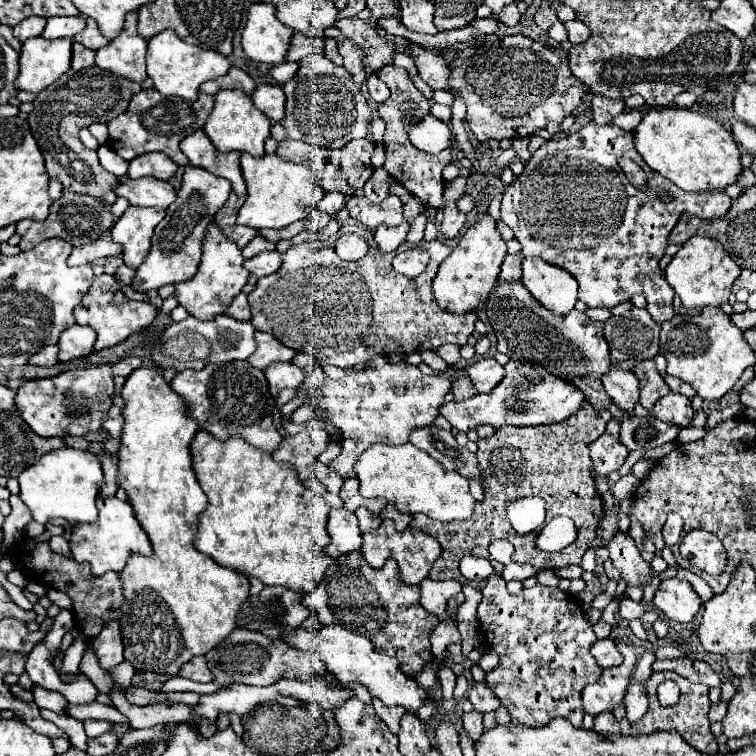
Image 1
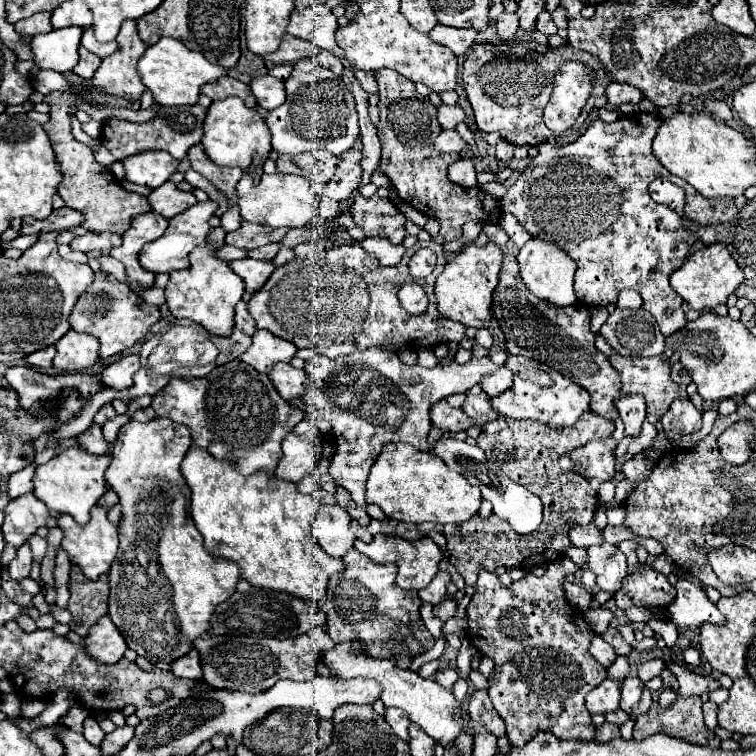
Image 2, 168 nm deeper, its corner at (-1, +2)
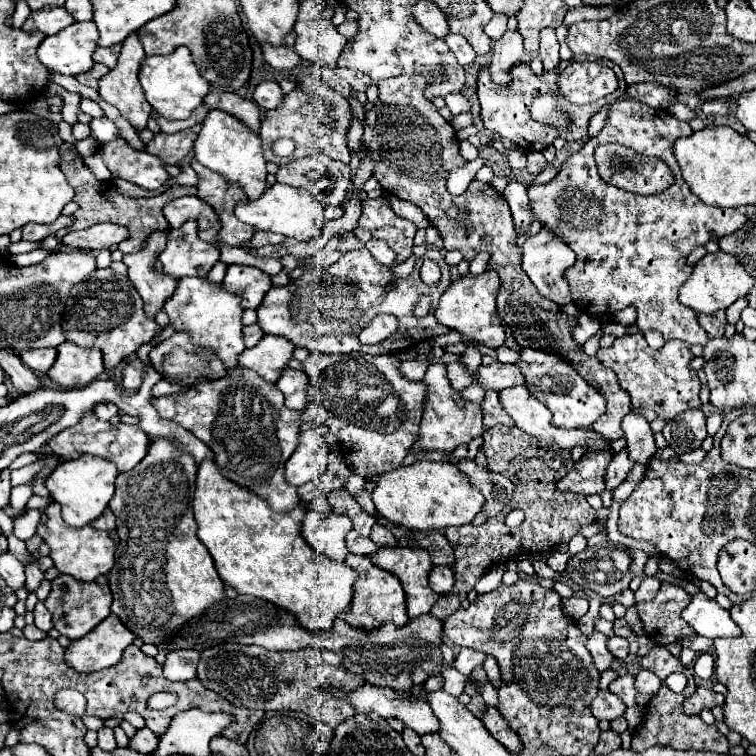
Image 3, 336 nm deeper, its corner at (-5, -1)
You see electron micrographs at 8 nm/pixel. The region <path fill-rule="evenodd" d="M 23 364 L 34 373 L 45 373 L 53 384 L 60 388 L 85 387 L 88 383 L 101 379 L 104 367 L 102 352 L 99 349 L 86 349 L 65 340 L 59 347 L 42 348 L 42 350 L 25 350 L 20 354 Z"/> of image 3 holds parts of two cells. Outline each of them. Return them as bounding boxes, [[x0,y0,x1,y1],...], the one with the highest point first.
[[46,340,106,387],[20,348,57,373]]

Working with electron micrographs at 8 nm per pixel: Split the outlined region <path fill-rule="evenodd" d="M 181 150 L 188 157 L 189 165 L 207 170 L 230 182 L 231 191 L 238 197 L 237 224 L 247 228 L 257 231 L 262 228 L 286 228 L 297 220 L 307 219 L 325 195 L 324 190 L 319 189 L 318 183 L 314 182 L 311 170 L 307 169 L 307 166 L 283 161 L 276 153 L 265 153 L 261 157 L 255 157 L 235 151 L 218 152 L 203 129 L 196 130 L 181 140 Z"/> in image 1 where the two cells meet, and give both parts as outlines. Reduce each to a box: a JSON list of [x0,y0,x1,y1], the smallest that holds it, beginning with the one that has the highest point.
[[181,129,247,211],[236,153,325,231]]

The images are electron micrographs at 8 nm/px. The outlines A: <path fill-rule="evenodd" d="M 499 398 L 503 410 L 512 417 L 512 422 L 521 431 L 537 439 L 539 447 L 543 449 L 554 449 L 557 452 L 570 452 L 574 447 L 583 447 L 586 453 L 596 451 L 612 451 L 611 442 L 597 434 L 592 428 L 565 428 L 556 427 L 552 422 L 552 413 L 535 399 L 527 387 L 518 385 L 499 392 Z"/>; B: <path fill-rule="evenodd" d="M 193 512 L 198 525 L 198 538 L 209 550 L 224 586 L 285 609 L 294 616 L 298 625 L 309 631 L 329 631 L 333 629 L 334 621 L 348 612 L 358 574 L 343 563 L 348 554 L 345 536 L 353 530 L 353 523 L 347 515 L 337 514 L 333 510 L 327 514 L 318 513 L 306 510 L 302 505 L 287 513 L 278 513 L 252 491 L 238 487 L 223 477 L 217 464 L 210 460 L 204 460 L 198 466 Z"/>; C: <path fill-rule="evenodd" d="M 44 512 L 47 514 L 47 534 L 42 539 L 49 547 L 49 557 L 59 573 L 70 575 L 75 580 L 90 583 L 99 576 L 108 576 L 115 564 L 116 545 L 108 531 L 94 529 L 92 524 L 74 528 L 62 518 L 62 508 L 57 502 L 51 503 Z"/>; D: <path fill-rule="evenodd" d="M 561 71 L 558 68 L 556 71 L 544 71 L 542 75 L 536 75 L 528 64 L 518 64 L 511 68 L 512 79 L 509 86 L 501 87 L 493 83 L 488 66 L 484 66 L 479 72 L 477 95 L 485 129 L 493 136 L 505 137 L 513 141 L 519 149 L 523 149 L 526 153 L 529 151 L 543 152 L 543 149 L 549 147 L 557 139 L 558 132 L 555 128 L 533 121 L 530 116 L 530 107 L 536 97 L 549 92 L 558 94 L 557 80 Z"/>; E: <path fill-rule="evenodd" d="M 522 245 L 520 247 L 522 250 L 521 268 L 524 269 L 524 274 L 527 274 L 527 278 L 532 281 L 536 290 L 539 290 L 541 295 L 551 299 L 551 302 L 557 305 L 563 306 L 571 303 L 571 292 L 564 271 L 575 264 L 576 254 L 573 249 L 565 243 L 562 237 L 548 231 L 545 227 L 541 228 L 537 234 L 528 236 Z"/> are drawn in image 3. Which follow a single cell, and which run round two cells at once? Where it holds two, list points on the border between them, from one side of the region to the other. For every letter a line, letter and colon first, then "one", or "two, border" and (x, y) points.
A: one
B: two, border (306, 510), (300, 523), (300, 534), (317, 551), (328, 558), (342, 563)
C: one
D: one
E: one

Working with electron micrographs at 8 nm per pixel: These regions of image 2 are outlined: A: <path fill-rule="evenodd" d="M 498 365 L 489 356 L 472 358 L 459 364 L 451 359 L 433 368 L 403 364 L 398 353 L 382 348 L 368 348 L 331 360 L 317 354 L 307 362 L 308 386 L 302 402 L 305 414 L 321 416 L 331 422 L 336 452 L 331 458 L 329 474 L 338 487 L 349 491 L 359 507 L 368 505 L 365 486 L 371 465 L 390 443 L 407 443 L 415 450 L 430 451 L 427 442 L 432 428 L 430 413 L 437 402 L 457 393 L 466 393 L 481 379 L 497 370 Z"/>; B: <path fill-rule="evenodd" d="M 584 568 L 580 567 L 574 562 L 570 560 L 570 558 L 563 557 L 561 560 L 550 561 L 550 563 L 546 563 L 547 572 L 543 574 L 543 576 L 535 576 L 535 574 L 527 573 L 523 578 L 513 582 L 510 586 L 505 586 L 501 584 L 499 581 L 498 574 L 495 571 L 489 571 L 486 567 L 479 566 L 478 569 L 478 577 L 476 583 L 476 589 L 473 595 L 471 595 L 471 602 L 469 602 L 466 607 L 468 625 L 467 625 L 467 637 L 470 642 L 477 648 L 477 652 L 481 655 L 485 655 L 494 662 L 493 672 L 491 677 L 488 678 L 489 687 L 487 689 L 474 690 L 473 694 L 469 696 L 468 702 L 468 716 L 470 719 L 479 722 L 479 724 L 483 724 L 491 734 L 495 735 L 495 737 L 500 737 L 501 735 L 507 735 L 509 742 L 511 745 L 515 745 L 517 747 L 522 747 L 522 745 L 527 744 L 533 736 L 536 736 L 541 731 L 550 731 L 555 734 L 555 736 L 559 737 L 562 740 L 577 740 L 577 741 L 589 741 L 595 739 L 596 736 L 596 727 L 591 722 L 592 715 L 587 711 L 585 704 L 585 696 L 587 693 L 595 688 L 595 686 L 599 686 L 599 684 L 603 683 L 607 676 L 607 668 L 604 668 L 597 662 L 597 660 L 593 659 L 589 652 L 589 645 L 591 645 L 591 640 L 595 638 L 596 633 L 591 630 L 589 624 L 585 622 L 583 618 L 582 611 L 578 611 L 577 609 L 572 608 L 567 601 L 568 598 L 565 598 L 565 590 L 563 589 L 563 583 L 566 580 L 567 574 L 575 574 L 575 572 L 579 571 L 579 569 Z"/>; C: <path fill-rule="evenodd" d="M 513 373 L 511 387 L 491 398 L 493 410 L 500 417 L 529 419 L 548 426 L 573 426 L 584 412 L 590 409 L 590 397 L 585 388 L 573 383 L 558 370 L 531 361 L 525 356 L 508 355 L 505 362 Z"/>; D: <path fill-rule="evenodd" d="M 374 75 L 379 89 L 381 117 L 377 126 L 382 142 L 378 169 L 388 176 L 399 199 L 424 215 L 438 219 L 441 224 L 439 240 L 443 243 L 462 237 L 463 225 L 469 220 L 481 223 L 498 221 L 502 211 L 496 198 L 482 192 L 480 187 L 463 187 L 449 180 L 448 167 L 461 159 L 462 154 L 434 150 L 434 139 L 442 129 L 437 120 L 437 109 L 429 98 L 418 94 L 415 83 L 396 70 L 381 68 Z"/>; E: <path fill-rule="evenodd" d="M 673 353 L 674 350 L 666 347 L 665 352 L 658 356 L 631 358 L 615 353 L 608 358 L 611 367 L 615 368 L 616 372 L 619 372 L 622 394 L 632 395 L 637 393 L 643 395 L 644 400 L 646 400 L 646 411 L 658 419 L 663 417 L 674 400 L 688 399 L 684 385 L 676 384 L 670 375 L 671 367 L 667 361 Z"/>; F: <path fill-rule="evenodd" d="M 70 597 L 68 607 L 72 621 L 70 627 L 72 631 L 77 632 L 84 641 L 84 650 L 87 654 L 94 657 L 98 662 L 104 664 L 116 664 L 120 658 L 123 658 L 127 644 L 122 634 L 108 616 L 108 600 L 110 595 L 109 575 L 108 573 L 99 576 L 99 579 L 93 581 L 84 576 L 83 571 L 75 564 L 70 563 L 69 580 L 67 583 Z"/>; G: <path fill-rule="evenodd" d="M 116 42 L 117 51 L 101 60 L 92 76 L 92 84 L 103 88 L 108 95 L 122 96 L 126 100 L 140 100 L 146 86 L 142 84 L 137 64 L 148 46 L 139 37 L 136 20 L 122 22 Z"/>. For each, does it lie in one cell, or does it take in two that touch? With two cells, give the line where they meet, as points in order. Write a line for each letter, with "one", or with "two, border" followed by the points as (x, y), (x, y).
A: one
B: two, border (487, 689), (487, 695), (502, 720), (506, 732)
C: one
D: one
E: one
F: two, border (107, 615), (105, 614), (83, 638)
G: one

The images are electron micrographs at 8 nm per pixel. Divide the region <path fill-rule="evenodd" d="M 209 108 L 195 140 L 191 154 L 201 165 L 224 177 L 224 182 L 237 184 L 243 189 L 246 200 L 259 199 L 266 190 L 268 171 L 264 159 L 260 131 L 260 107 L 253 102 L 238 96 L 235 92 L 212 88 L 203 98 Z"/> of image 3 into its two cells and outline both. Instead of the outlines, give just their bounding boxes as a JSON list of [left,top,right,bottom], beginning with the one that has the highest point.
[[203,88,262,133],[191,109,268,200]]

